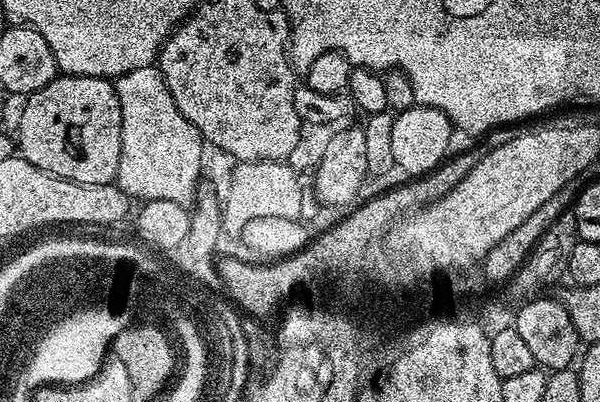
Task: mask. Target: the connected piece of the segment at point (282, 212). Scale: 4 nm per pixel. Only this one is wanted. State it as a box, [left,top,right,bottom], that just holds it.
[223,160,306,230]

